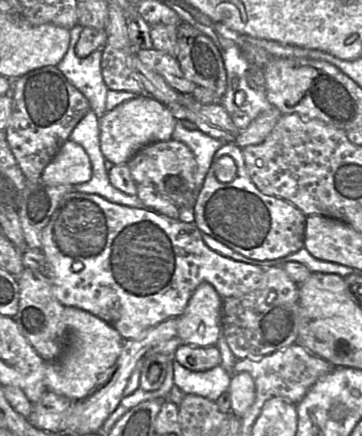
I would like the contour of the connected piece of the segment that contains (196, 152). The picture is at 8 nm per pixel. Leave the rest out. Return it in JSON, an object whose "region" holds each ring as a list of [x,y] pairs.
{"region":[[[181,120],[176,122],[171,139],[184,143],[189,147],[195,157],[197,164],[195,184],[198,194],[212,163],[212,157],[222,146],[222,142],[205,135],[197,128],[192,130],[185,128]]]}

